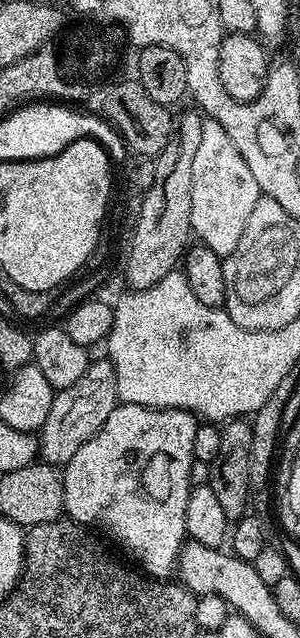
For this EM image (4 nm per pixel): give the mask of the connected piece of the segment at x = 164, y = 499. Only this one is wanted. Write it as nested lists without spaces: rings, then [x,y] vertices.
[[[120,402],[113,413],[109,413],[109,421],[105,421],[99,432],[85,441],[62,468],[66,518],[96,532],[104,531],[109,538],[116,539],[150,578],[170,580],[176,574],[179,551],[187,539],[185,505],[192,488],[189,469],[193,460],[194,435],[199,426],[196,416],[189,411]]]

